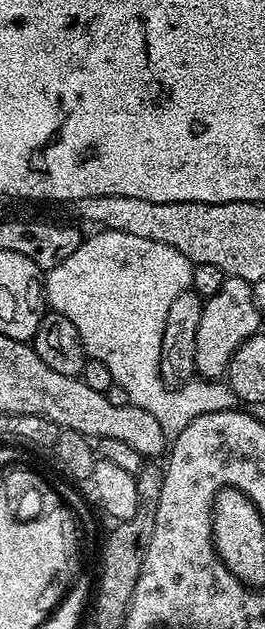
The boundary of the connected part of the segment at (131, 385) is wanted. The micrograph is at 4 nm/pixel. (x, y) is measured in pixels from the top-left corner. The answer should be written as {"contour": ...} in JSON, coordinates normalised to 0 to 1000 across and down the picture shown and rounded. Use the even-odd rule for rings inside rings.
{"contour":[[[362,366],[351,375],[336,374],[294,391],[294,397],[279,397],[279,404],[264,404],[264,410],[219,417],[219,423],[177,428],[166,447],[166,474],[177,488],[200,496],[234,499],[234,506],[264,506],[264,512],[279,512],[279,525],[294,525],[294,531],[309,537],[309,550],[321,561],[343,571],[389,576],[400,588],[415,588],[415,601],[426,610],[460,614],[460,620],[475,620],[475,628],[491,633],[491,642],[521,645],[536,652],[551,652],[551,658],[574,660],[596,677],[611,677],[623,695],[657,696],[687,684],[702,684],[702,677],[717,677],[717,671],[732,671],[732,665],[747,665],[762,658],[808,658],[830,652],[894,647],[898,638],[875,626],[872,617],[857,609],[819,607],[808,604],[774,604],[766,601],[728,601],[706,610],[675,614],[638,614],[619,609],[604,598],[604,564],[611,563],[611,531],[626,525],[626,498],[642,494],[642,485],[657,480],[657,474],[672,474],[679,464],[713,463],[725,456],[725,429],[728,418],[702,410],[702,405],[679,402],[657,391],[634,391],[623,385],[566,383],[547,378],[521,378],[517,374],[475,370],[445,370],[404,366]]]}

